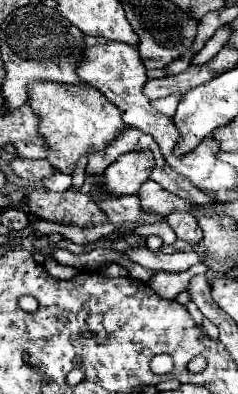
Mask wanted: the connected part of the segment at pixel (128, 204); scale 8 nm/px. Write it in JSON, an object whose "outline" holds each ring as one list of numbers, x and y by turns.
{"outline":[[119,196,119,200,103,200,99,198,99,208,107,212,109,222,123,224,123,222,141,222,141,224,157,224,163,222,165,216,157,212,145,212,141,208,139,196]]}

